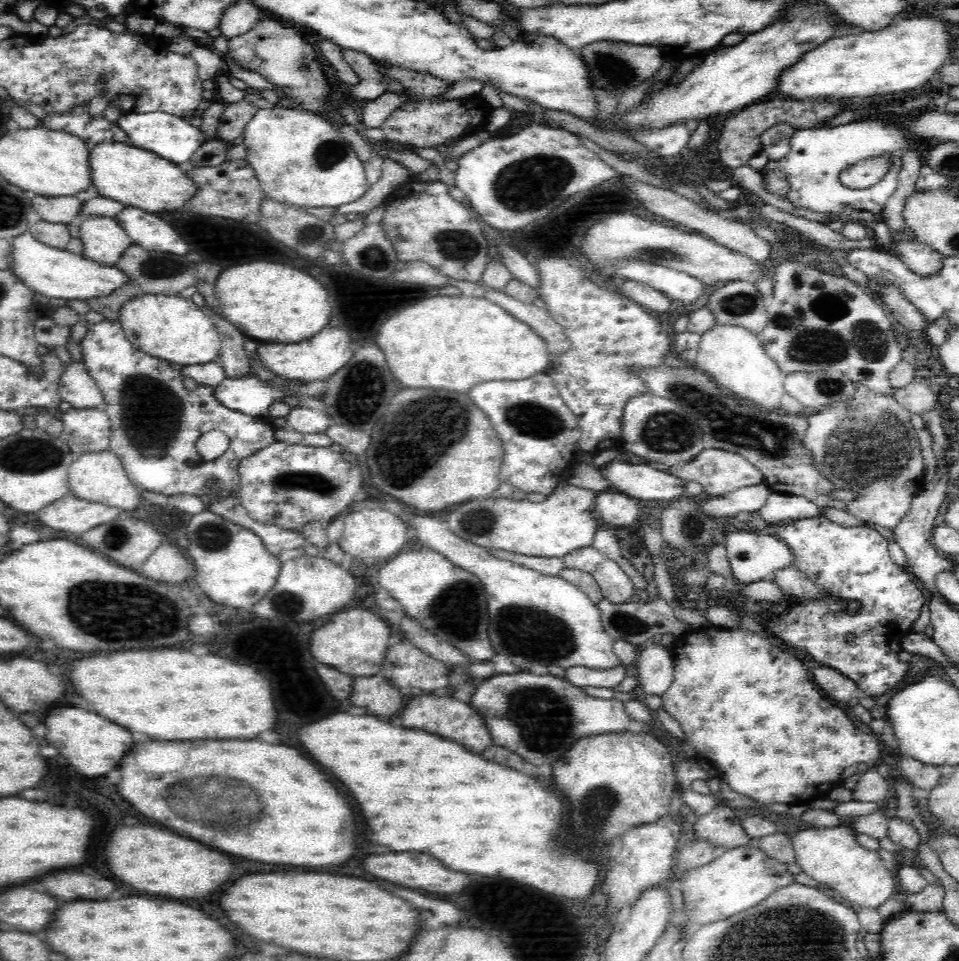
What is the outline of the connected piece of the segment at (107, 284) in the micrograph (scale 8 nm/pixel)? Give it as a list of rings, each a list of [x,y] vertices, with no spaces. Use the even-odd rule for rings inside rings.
[[[29,232],[10,240],[10,247],[12,247],[10,259],[13,263],[10,272],[34,292],[43,294],[48,298],[62,298],[62,300],[67,301],[102,298],[102,296],[108,296],[118,288],[123,288],[126,284],[135,280],[130,280],[126,272],[116,268],[116,266],[101,264],[100,261],[94,261],[86,255],[70,253],[67,249],[52,248],[47,244],[42,244],[32,237]]]

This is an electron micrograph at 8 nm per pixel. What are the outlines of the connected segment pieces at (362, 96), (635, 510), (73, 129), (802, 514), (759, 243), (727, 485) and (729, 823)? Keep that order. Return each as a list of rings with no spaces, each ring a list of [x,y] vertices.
[[[345,48],[342,49],[342,56],[360,77],[360,82],[350,90],[350,94],[357,101],[374,100],[380,93],[387,92],[383,82],[390,78],[385,74],[379,74],[377,66],[367,54]]]
[[[612,490],[597,493],[592,511],[594,516],[602,516],[608,527],[630,526],[644,514],[642,503],[620,492]]]
[[[88,104],[70,107],[62,114],[46,113],[42,120],[42,126],[46,129],[64,131],[77,136],[86,143],[87,148],[91,148],[98,141],[103,140],[132,145],[132,139],[126,135],[124,129],[117,122],[114,124],[108,122],[104,114],[92,118],[88,114]]]
[[[773,492],[766,504],[757,510],[766,524],[791,522],[798,519],[823,516],[822,510],[806,497]]]
[[[620,175],[620,177],[622,177],[622,185],[626,185],[628,189],[632,189],[632,191],[636,193],[639,202],[641,202],[650,213],[661,216],[665,220],[687,226],[697,232],[702,232],[702,235],[710,236],[711,240],[716,240],[717,244],[733,250],[734,253],[750,257],[750,259],[754,259],[754,261],[763,261],[770,256],[773,248],[771,246],[772,244],[759,238],[750,226],[728,220],[728,218],[722,218],[722,216],[719,216],[719,214],[713,210],[714,208],[712,206],[696,204],[696,202],[687,200],[686,197],[670,191],[670,189],[654,187],[653,185],[639,182],[629,176]]]
[[[705,448],[690,462],[682,464],[682,467],[676,470],[675,476],[684,481],[693,480],[698,482],[704,487],[704,492],[708,492],[710,498],[724,497],[734,493],[738,488],[755,486],[765,482],[762,471],[750,463],[749,460],[746,460],[746,457],[739,455],[737,452],[728,452],[717,448]]]
[[[718,804],[708,814],[698,817],[696,824],[691,827],[698,839],[712,841],[716,846],[731,849],[753,844],[743,828],[743,820],[735,809],[727,805]]]

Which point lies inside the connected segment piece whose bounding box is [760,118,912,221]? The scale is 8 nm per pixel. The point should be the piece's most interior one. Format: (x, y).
(816, 157)

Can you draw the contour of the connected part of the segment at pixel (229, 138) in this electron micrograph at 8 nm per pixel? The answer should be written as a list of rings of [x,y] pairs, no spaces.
[[[244,100],[226,105],[219,116],[217,138],[232,143],[235,138],[242,136],[246,124],[258,110],[260,110],[258,106]]]

